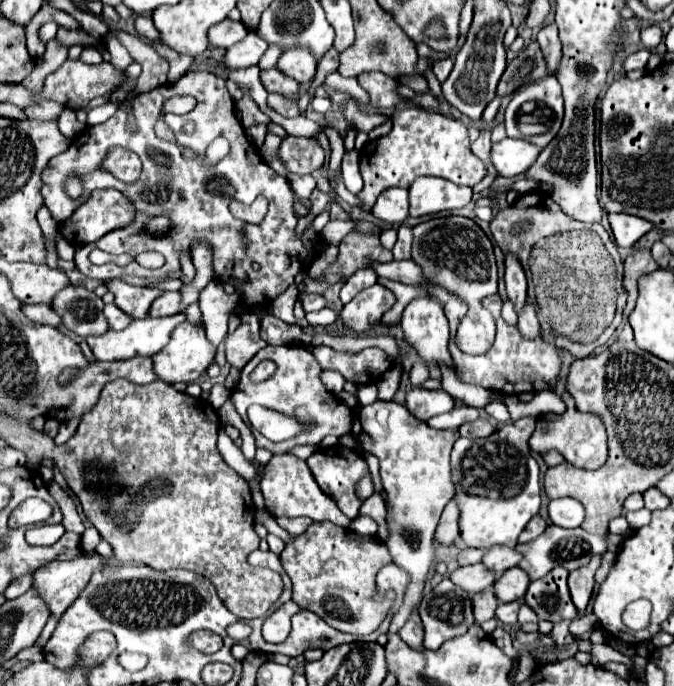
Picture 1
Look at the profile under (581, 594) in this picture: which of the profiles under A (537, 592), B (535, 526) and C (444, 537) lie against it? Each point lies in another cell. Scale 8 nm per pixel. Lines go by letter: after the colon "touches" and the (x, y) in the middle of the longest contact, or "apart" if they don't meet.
A: touches (570, 595)
B: apart
C: apart

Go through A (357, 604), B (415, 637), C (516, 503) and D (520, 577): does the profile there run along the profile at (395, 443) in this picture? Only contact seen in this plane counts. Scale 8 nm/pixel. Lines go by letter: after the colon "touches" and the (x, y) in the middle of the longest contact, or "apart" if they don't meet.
A: touches (388, 551)
B: touches (408, 621)
C: touches (450, 467)
D: apart

